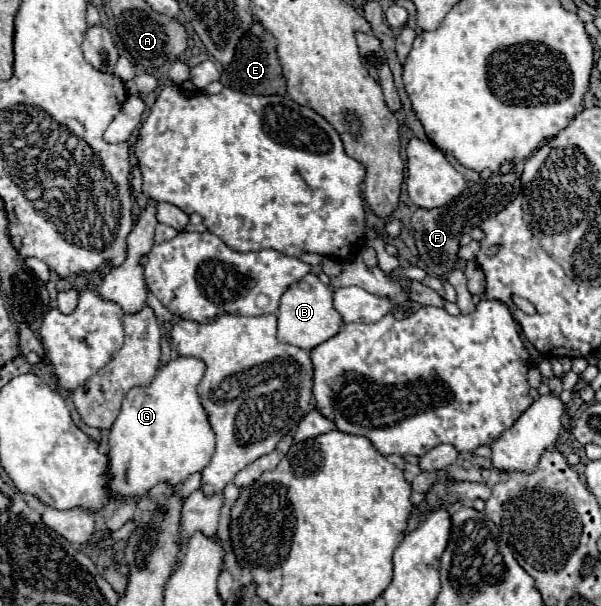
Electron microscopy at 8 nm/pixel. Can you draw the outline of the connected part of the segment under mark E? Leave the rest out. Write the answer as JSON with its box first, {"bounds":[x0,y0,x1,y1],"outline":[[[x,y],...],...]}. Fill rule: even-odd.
{"bounds":[225,23,285,95],"outline":[[[255,23],[239,43],[233,61],[225,69],[225,85],[235,91],[253,95],[285,95],[285,77],[281,73],[273,37],[259,23]]]}

